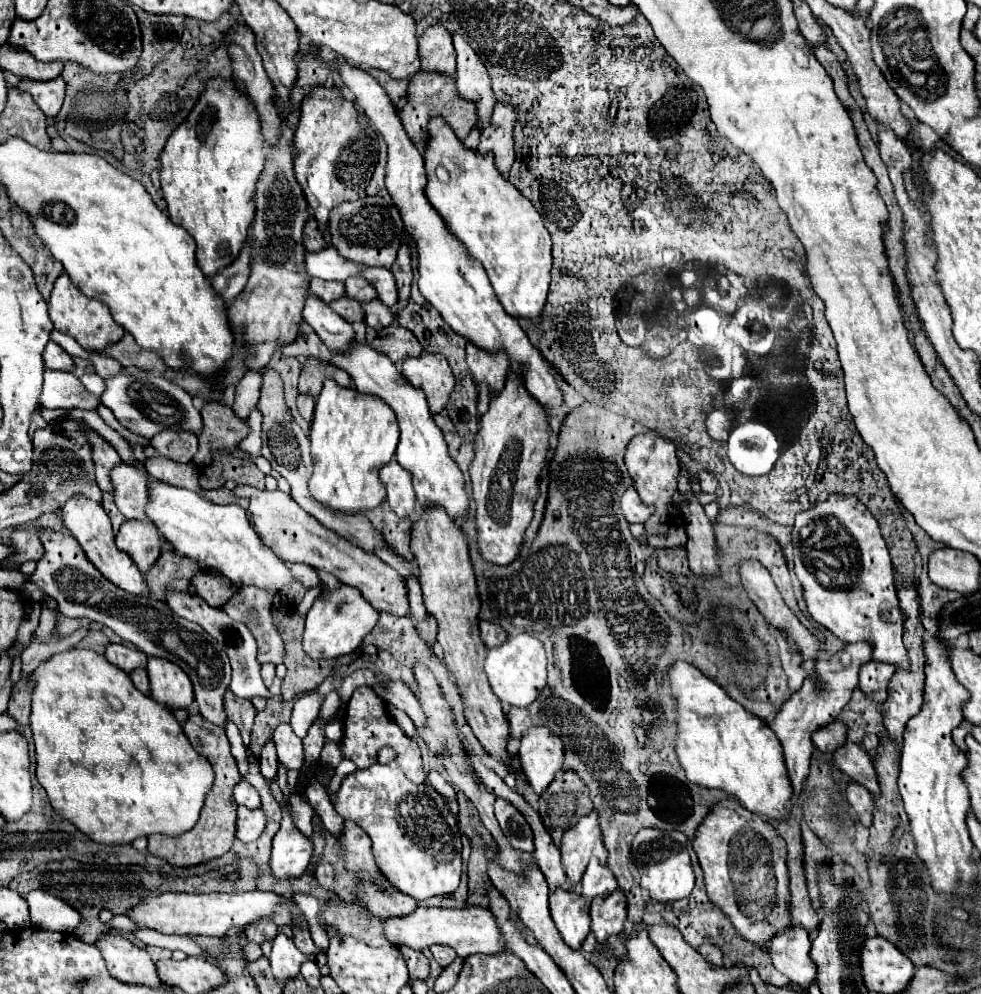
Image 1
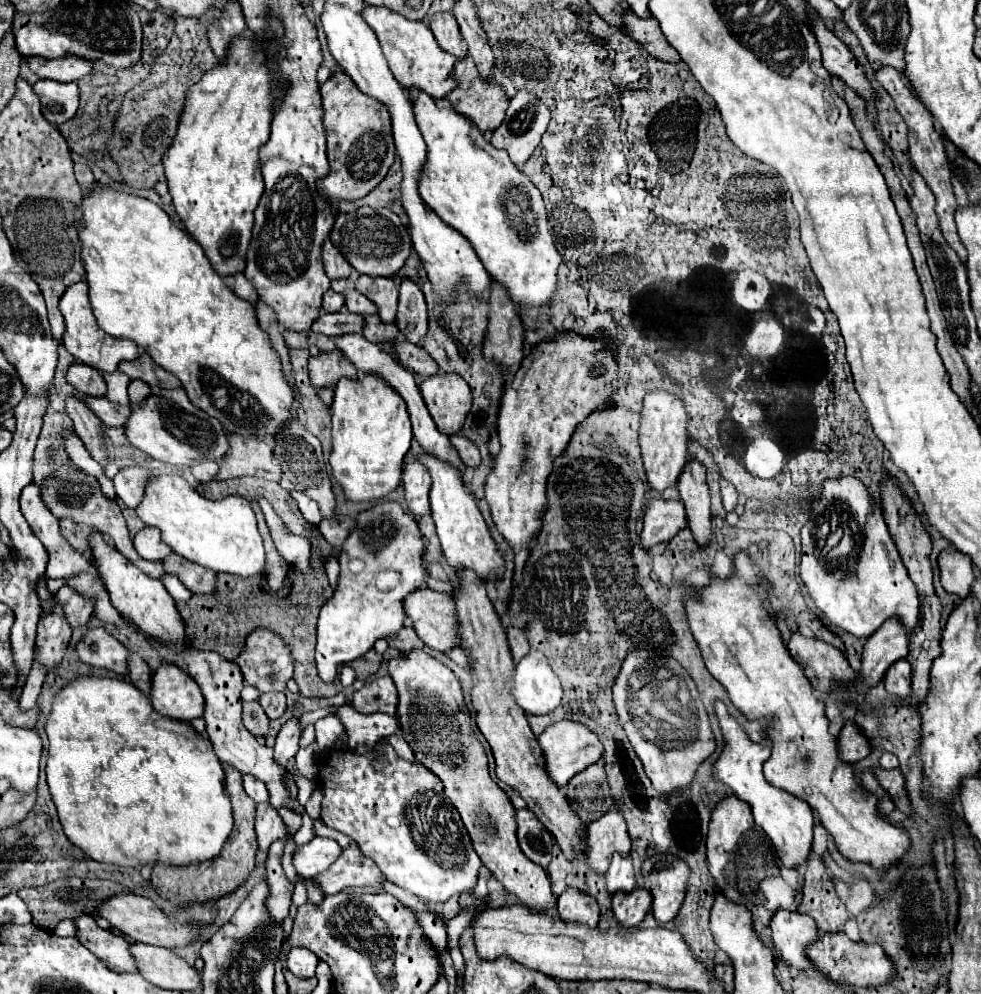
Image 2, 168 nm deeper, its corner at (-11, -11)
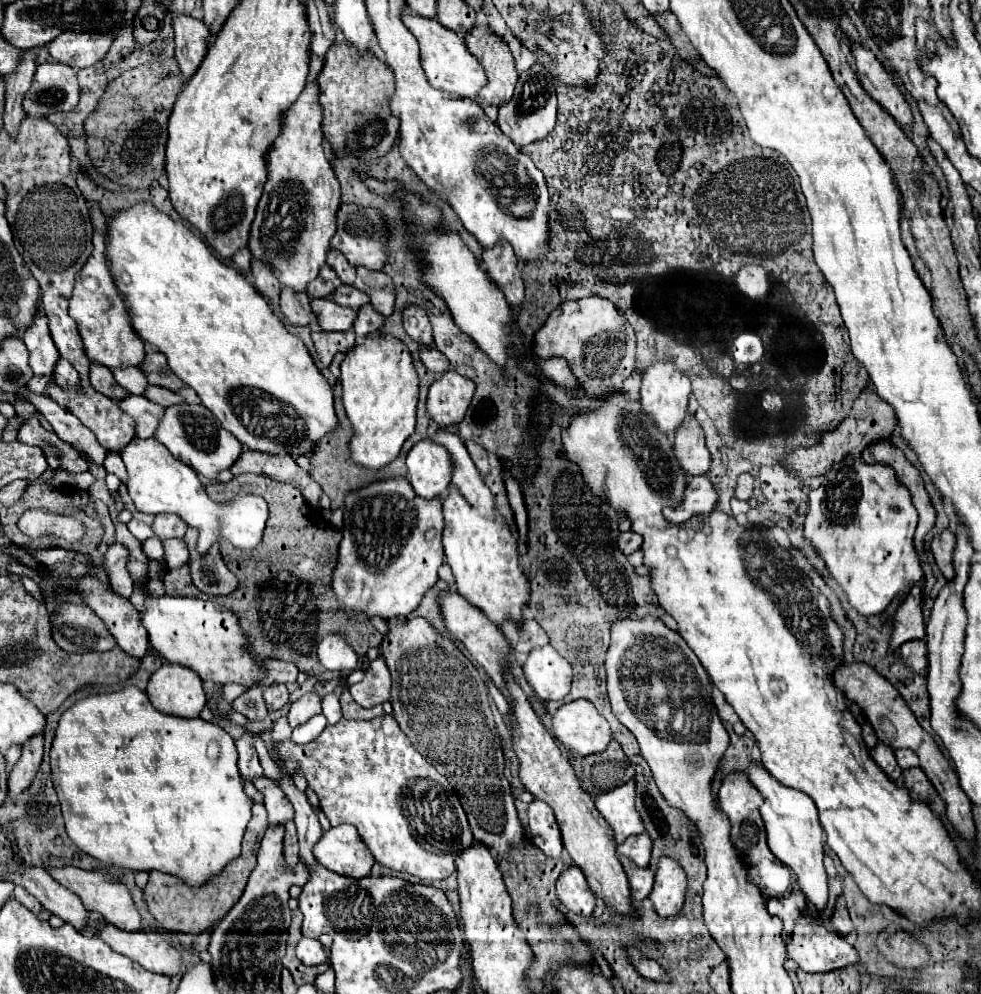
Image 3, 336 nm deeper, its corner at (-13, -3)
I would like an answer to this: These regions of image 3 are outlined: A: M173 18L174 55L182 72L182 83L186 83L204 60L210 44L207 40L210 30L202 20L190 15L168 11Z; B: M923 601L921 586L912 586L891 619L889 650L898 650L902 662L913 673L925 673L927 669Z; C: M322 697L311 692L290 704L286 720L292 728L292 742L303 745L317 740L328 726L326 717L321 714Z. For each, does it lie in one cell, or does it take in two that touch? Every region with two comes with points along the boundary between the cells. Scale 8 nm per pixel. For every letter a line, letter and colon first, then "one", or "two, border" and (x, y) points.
A: one
B: two, border (923, 639), (905, 641), (898, 649)
C: two, border (320, 713), (313, 715), (292, 729)

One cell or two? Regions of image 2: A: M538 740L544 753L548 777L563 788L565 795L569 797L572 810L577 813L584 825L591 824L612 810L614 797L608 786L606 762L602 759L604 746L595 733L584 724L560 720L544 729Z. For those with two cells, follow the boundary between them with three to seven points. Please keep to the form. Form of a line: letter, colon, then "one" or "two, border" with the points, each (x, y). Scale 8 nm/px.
A: two, border (601, 759), (579, 771), (563, 788)

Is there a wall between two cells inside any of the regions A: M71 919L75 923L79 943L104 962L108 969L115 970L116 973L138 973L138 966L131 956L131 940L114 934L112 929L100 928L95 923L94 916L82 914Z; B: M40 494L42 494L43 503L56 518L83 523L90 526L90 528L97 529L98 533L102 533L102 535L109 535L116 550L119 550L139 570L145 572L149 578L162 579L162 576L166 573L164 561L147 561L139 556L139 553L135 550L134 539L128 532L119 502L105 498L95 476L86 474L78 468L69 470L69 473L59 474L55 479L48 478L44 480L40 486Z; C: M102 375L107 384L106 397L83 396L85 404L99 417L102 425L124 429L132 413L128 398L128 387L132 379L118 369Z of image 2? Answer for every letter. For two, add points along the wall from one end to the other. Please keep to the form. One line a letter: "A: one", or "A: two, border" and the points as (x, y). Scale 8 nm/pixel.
A: one
B: one
C: two, border (106, 396), (113, 402), (129, 405)

